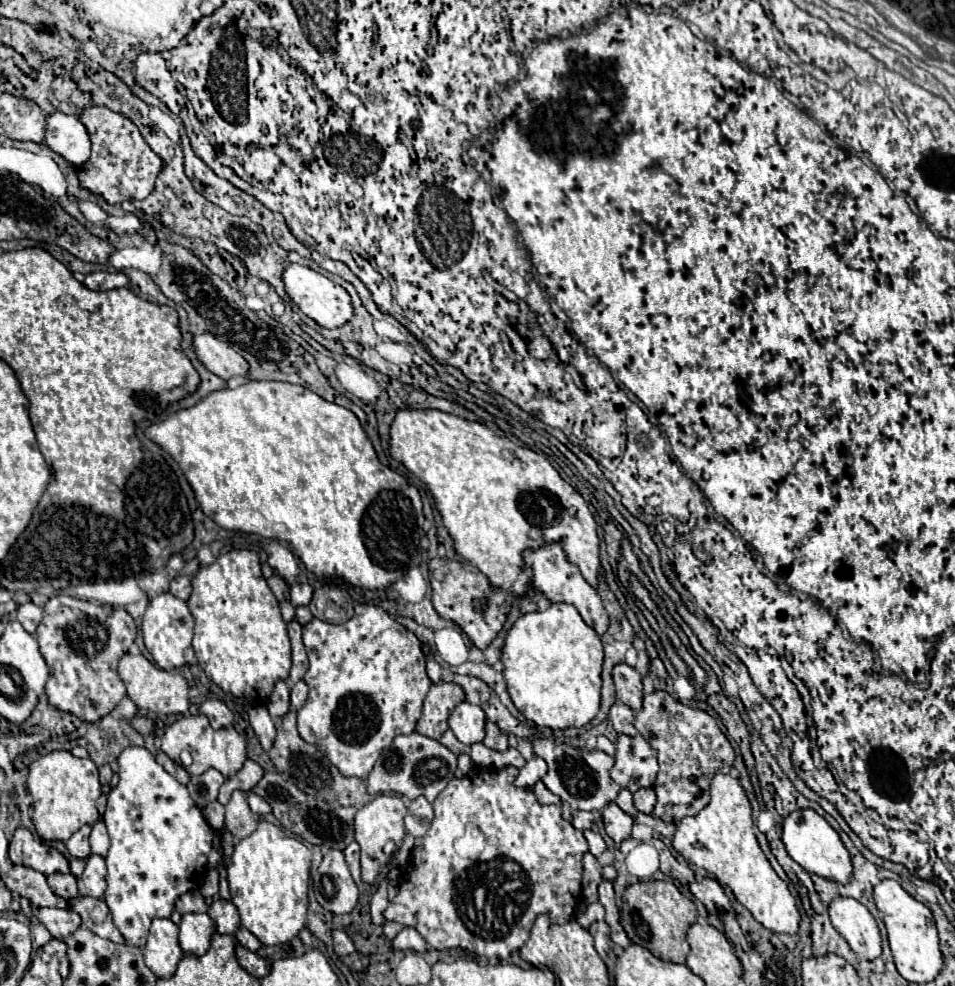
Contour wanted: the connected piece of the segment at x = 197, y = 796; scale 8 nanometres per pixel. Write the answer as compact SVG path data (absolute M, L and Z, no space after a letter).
M208 769L204 775L198 775L198 777L192 777L190 783L188 783L188 793L192 797L192 801L204 809L208 803L216 801L218 797L218 789L220 785L226 781L226 777L216 771L216 769Z

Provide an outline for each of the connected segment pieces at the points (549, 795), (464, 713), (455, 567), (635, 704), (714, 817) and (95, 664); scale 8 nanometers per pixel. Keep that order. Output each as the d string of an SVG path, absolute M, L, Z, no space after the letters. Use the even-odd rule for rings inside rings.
M538 781L538 783L534 785L534 793L536 793L536 799L538 799L540 803L544 803L544 805L550 805L550 803L560 805L560 803L562 803L562 799L560 799L558 795L554 795L542 781Z
M464 701L452 711L450 729L466 745L482 743L482 739L486 735L484 725L486 725L486 715L484 715L482 707L478 707L478 705Z
M432 559L430 561L430 571L438 571L438 569L448 569L448 573L444 573L442 581L436 579L434 575L430 579L430 583L432 583L432 603L434 603L436 613L442 619L454 621L478 649L486 649L494 641L494 637L500 633L500 629L506 621L506 613L510 609L508 591L494 589L486 575L478 573L474 567L470 567L466 563L458 563L458 561L442 563L440 559ZM464 567L468 567L470 571L466 571ZM476 597L486 597L488 599L488 607L486 607L484 613L476 613L476 609L472 607L472 599L476 599Z
M620 663L612 671L612 677L614 677L614 685L616 685L616 699L634 711L640 711L642 709L640 673L634 667Z
M718 773L710 785L712 799L698 815L686 817L672 839L672 847L696 867L712 873L722 885L728 885L736 899L754 915L758 923L774 933L794 935L800 925L800 911L786 881L782 881L766 855L762 853L754 835L752 807L740 785L732 775Z
M56 595L44 605L38 641L52 675L46 683L48 701L82 721L94 723L120 703L126 689L118 677L118 661L136 637L136 623L124 607L96 605L70 595Z

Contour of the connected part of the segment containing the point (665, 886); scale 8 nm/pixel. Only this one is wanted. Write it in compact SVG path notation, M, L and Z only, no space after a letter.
M646 881L628 885L624 891L624 905L620 913L620 923L632 943L646 947L652 955L672 963L686 963L690 945L686 941L686 931L698 919L698 909L692 899L680 893L674 883L666 881Z

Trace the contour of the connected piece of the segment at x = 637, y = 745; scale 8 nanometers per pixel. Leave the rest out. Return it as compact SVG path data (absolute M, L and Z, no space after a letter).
M620 735L616 743L616 763L610 771L612 779L632 793L642 787L652 787L658 773L656 751L644 741L644 737Z

